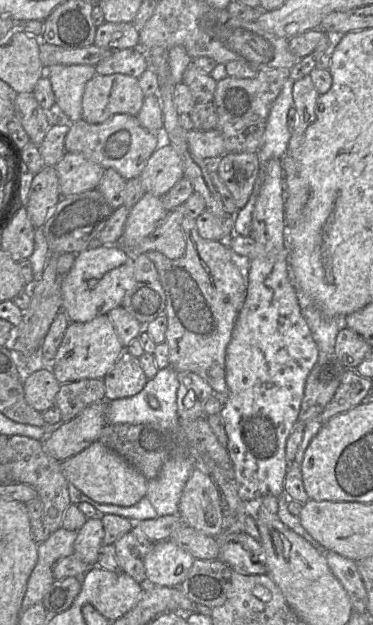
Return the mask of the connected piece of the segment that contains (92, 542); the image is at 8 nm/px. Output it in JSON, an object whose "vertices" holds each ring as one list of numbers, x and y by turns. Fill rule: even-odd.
{"vertices":[[101,517,87,518,74,542,74,554,88,566,97,566,102,551,104,527]]}

